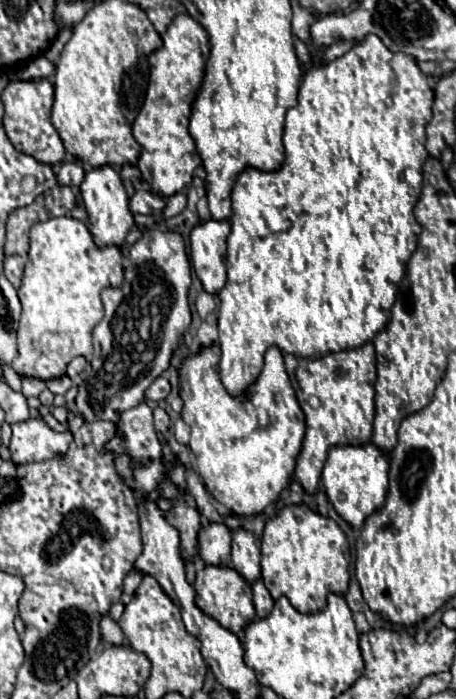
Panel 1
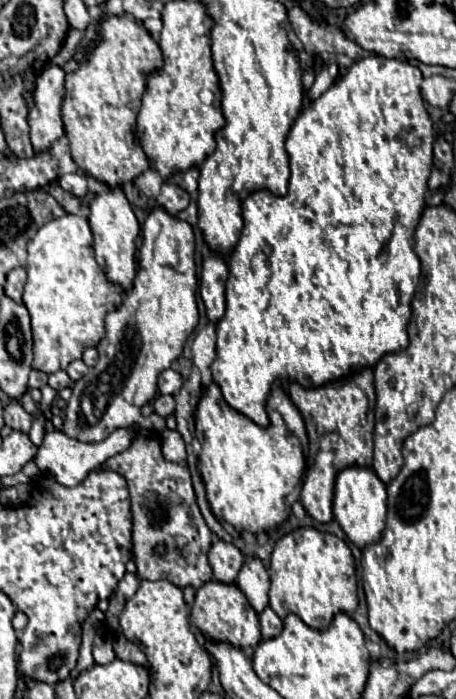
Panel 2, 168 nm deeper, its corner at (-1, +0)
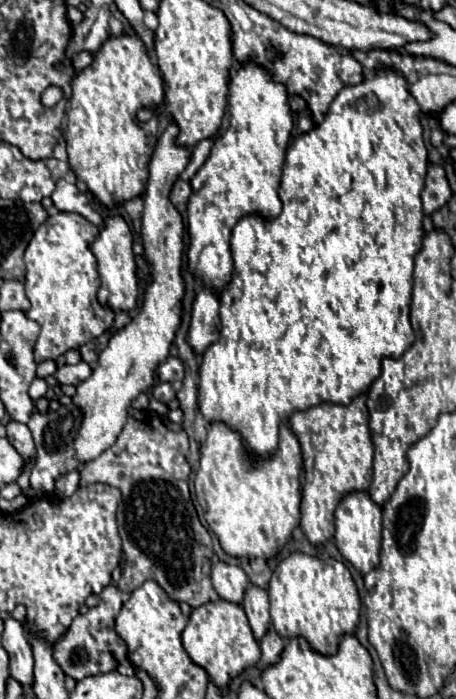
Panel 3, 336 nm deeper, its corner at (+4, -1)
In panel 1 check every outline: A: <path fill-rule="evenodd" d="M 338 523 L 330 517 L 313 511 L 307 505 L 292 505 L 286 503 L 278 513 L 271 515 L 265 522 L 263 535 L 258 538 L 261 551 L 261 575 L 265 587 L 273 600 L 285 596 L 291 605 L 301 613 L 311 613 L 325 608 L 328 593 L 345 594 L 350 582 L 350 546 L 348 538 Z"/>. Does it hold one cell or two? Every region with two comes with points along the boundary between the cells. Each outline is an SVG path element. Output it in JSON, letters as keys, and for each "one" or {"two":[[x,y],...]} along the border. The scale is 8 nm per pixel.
{"A":"one"}

